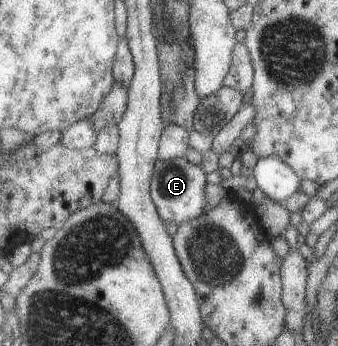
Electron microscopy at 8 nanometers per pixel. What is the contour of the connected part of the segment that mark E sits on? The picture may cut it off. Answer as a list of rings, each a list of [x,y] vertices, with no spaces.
[[[184,156],[168,158],[168,160],[159,158],[154,166],[151,196],[160,210],[162,220],[166,223],[174,222],[179,228],[180,224],[203,216],[206,204],[208,204],[206,184],[206,172],[199,165],[191,164]]]

